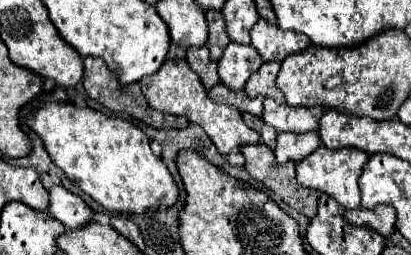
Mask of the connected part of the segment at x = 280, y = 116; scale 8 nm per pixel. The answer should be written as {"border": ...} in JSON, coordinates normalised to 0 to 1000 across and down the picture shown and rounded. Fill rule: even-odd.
{"border":[[[645,384],[635,463],[645,486],[664,494],[674,518],[757,518],[776,502],[776,463],[786,455],[781,416],[703,416],[674,408],[664,384]]]}

